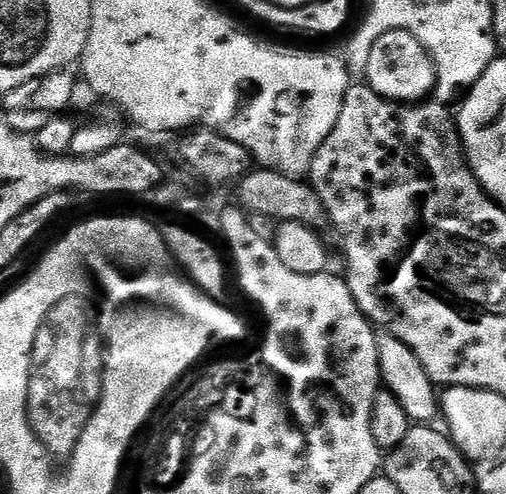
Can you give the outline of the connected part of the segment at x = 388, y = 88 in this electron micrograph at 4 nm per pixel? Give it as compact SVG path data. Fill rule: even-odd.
M406 30L387 32L379 36L379 40L375 40L363 78L379 96L406 104L426 101L437 85L437 73L431 56L425 51L423 44L419 44L419 40L415 40L415 36L411 36L411 32Z

